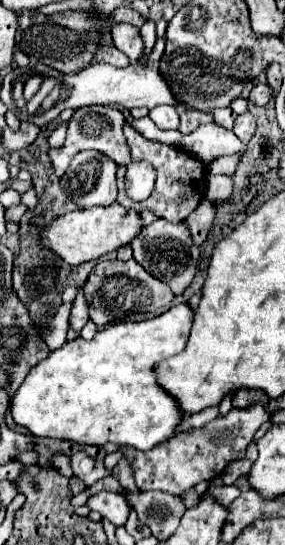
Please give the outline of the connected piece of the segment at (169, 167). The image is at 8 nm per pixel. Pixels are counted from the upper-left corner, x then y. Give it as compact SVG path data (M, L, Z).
M124 125L124 133L126 133L126 139L128 139L128 145L132 149L132 161L148 161L152 163L152 167L156 169L156 185L154 185L154 191L152 195L146 199L146 201L132 201L128 195L126 195L126 189L124 189L124 175L126 175L126 167L120 165L118 167L118 203L128 207L128 209L134 209L134 211L144 211L144 209L150 209L154 211L158 217L164 217L172 223L178 223L178 221L184 221L194 209L196 205L200 203L200 199L204 197L204 189L206 189L206 173L204 173L204 167L198 159L194 159L190 153L182 151L182 149L176 149L176 147L170 147L170 145L164 145L164 143L158 143L158 141L150 141L146 137L142 137L132 125Z

